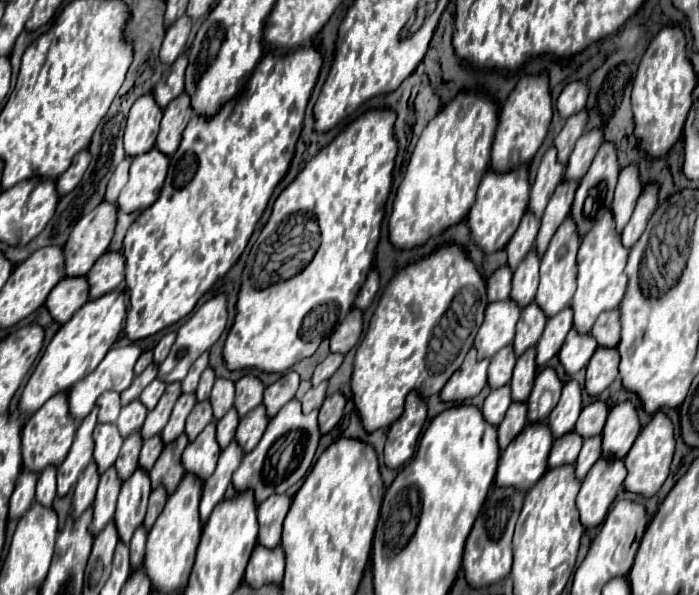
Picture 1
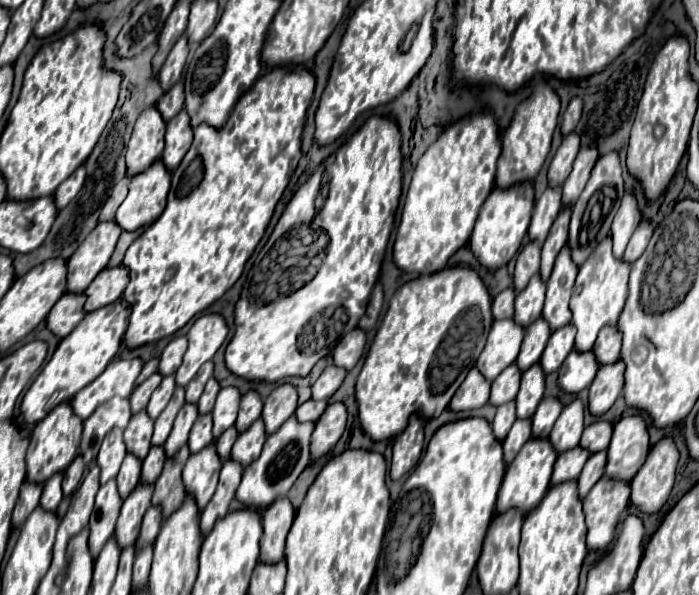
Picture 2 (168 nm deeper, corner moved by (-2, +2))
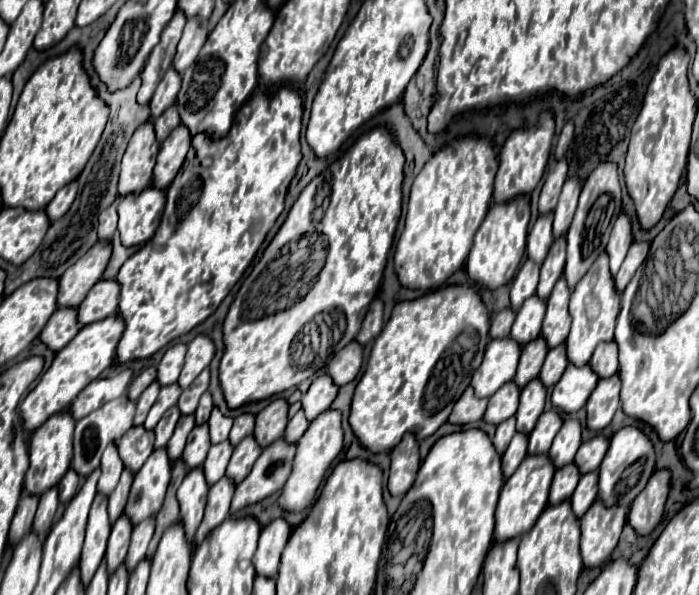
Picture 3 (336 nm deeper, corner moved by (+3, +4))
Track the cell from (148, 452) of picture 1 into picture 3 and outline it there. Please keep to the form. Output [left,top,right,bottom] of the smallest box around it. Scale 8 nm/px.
[125,449,173,525]

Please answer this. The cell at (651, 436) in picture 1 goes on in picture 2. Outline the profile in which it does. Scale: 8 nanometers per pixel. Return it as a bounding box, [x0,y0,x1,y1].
[630,437,678,513]

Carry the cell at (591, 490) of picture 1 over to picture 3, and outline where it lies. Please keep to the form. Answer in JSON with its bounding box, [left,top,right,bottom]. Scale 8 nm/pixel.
[581,499,627,569]

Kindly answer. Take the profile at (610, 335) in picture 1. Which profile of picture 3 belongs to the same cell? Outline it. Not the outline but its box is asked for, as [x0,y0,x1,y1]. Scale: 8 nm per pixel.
[591,343,619,379]

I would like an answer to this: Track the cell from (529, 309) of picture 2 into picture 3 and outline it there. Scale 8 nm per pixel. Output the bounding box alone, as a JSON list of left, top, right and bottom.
[511,295,545,347]

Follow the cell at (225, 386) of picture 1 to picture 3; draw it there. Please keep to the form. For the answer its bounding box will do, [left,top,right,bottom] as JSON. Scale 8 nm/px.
[209,407,233,443]

